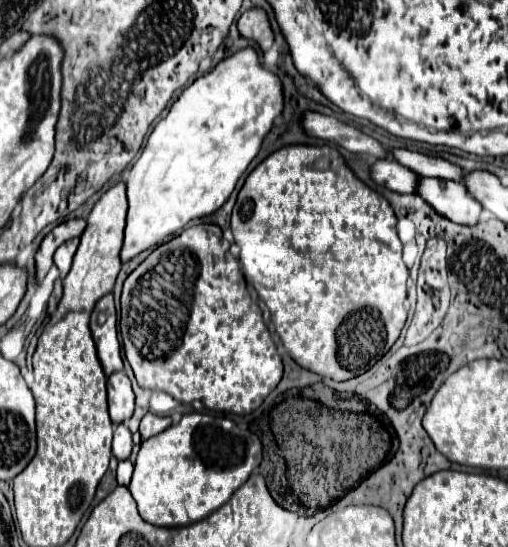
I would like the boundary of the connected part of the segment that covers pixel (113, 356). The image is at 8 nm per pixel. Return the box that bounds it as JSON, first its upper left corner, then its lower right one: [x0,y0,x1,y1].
[90,293,122,375]

